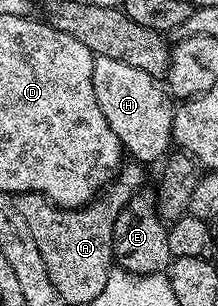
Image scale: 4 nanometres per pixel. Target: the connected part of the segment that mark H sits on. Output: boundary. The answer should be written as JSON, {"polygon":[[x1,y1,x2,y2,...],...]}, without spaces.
{"polygon":[[109,56,96,58,93,92,97,96,97,104,101,104,101,113,105,115,105,120,109,120,109,128,117,132,117,140,130,157,131,154,135,157,132,159,136,163,155,162,172,149,171,129,176,111,173,99,156,79,141,72,141,68,121,64,121,60,109,60]]}

